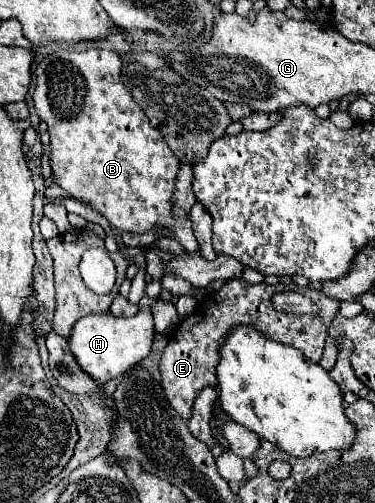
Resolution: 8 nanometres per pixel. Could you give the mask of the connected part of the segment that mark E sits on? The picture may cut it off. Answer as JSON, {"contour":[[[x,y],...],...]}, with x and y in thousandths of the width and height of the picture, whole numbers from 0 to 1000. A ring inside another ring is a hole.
{"contour":[[[621,553],[605,561],[584,581],[563,581],[547,596],[536,596],[509,628],[499,628],[451,668],[451,680],[435,696],[429,708],[429,763],[445,783],[451,803],[472,815],[488,835],[509,831],[509,807],[515,795],[525,791],[531,775],[547,767],[573,767],[573,728],[584,716],[584,692],[595,684],[595,672],[605,660],[637,644],[669,644],[685,656],[696,656],[712,672],[755,680],[765,688],[781,688],[803,696],[829,720],[851,720],[861,692],[867,692],[867,672],[872,672],[872,648],[883,644],[888,628],[904,616],[904,600],[883,596],[867,588],[856,577],[829,577],[829,573],[797,573],[787,565],[755,569],[717,569],[707,561],[696,565],[659,565],[653,557]],[[739,581],[803,581],[819,592],[829,592],[851,608],[851,628],[792,628],[792,624],[760,624],[739,620],[723,608],[723,592]]]}

